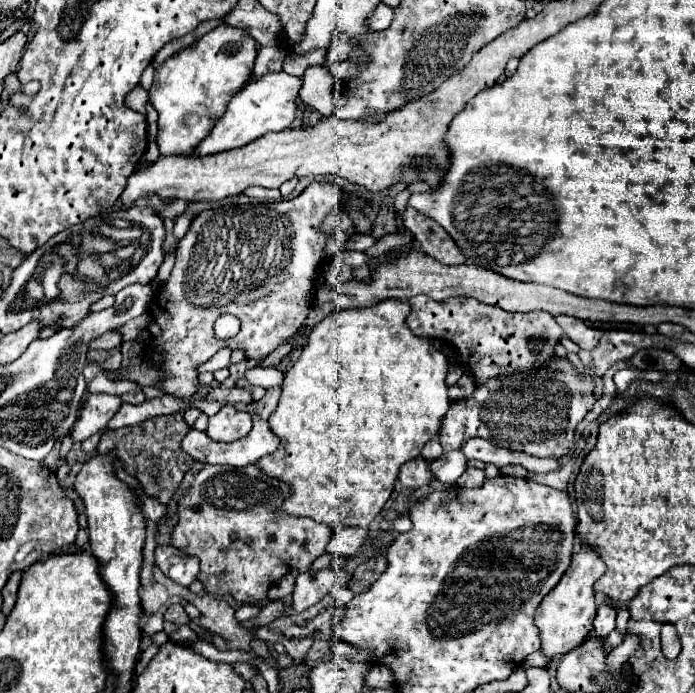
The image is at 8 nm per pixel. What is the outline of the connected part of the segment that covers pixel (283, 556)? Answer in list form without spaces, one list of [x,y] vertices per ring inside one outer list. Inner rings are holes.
[[[252,464],[252,466],[244,466],[244,468],[204,466],[204,468],[194,476],[192,486],[190,486],[188,492],[182,494],[180,500],[178,500],[178,512],[176,512],[178,522],[176,522],[174,528],[172,528],[170,544],[172,544],[174,548],[178,548],[180,552],[184,552],[184,554],[194,556],[194,558],[200,560],[200,574],[198,574],[198,580],[204,584],[204,592],[214,594],[214,596],[230,594],[236,602],[252,604],[252,602],[264,600],[268,588],[270,588],[276,580],[280,580],[284,574],[288,574],[288,572],[292,572],[292,570],[296,570],[296,572],[308,572],[310,566],[312,566],[312,562],[314,562],[318,556],[322,556],[322,554],[326,552],[326,546],[328,546],[328,542],[330,542],[330,538],[332,538],[332,530],[328,528],[328,524],[318,524],[318,522],[314,522],[314,520],[310,520],[310,518],[294,518],[294,516],[280,514],[278,508],[280,508],[280,504],[282,504],[282,500],[284,500],[286,496],[288,496],[288,486],[282,484],[282,482],[278,482],[278,480],[274,480],[274,478],[264,476],[264,474],[258,470],[258,466],[254,466],[254,464]]]

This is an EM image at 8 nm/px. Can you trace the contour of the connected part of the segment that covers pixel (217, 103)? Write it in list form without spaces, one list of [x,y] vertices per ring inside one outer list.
[[[220,24],[208,34],[204,34],[200,40],[190,44],[188,48],[170,56],[164,64],[156,68],[154,84],[148,90],[148,96],[150,96],[150,104],[158,112],[158,146],[162,156],[190,154],[190,150],[194,150],[196,144],[200,144],[202,138],[208,136],[218,116],[226,112],[230,96],[234,96],[252,78],[254,58],[256,58],[256,42],[250,38],[250,34],[246,30]]]

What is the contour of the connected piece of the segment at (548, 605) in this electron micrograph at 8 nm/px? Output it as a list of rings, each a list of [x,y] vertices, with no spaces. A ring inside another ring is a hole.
[[[582,546],[582,550],[572,556],[572,564],[562,576],[560,584],[536,608],[534,624],[538,624],[538,630],[540,630],[540,642],[542,642],[540,652],[548,660],[556,660],[564,656],[566,652],[582,644],[592,632],[592,622],[594,622],[596,608],[598,608],[592,586],[604,572],[606,572],[606,564],[600,560],[598,552],[594,548]]]

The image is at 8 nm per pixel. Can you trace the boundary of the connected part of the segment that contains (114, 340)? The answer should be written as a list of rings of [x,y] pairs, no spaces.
[[[106,332],[90,344],[90,350],[108,350],[108,348],[114,348],[114,346],[120,346],[120,344],[122,344],[122,338],[118,336],[118,332]]]

